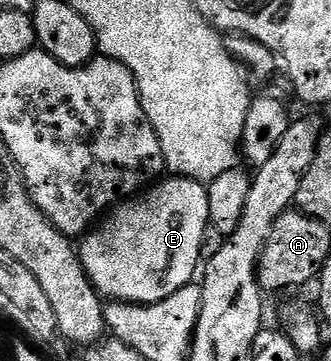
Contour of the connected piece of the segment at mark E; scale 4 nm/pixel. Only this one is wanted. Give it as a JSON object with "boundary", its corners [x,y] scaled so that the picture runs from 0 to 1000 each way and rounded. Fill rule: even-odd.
{"boundary":[[[526,488],[366,557],[242,665],[248,734],[284,801],[344,837],[468,842],[577,784],[610,720],[604,670],[634,620],[622,524],[601,499]]]}

